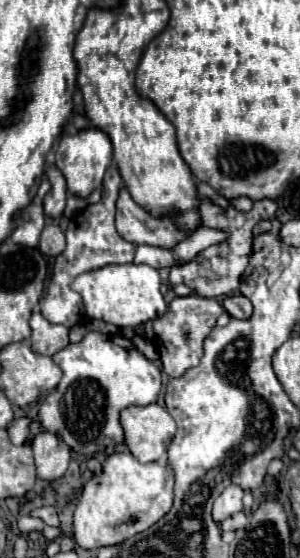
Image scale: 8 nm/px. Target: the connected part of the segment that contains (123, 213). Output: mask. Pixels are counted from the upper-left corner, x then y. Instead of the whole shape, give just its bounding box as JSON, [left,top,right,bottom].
[115,185,187,247]

